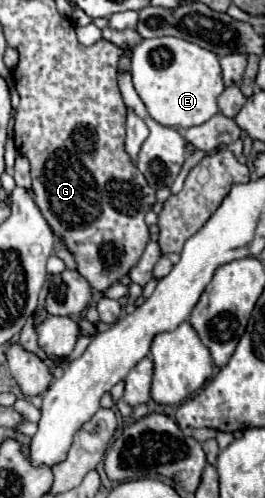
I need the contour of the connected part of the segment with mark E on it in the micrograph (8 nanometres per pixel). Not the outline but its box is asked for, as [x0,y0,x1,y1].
[132,37,224,127]

